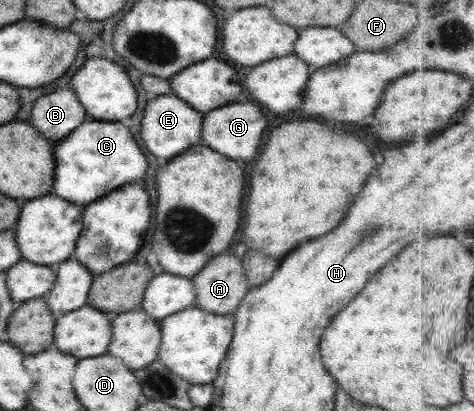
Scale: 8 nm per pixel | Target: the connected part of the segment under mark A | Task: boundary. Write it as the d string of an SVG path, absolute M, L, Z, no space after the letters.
M228 252L213 256L200 273L190 277L190 282L194 289L193 307L219 315L232 315L249 289L242 262Z

